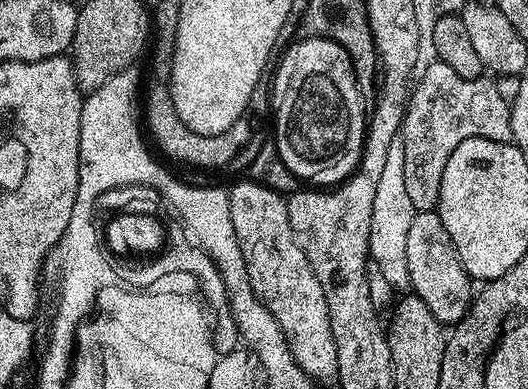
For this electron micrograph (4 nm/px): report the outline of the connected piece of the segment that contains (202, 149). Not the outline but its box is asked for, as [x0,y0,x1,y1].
[144,79,252,169]

